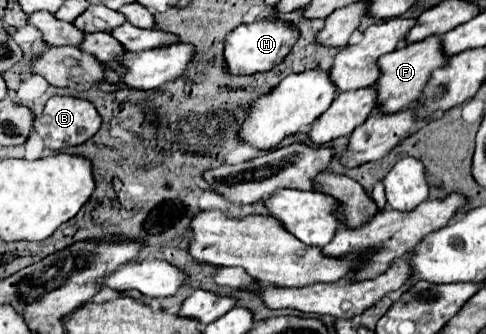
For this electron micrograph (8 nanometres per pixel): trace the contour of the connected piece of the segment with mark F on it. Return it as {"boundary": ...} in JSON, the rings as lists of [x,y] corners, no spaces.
{"boundary":[[[429,36],[417,44],[407,44],[405,48],[399,48],[379,58],[377,62],[379,78],[375,80],[375,86],[377,86],[377,110],[381,114],[401,112],[403,108],[409,108],[411,102],[417,100],[417,96],[421,96],[423,86],[429,80],[429,72],[441,68],[441,64],[447,64],[449,56],[445,56],[439,50],[441,50],[441,38]]]}

